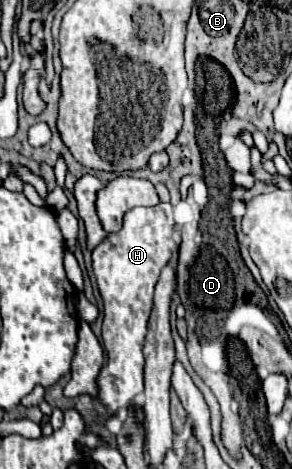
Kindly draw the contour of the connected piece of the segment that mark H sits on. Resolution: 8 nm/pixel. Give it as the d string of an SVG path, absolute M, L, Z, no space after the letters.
M158 203L156 207L130 209L124 217L122 229L118 233L108 233L92 251L92 271L104 303L102 343L107 353L106 364L98 375L98 397L94 399L102 421L116 417L122 407L128 409L134 397L144 389L142 345L152 309L152 293L162 267L170 261L176 249L173 206Z

